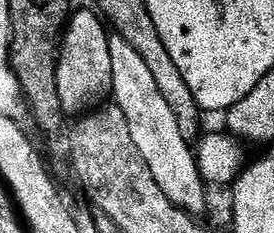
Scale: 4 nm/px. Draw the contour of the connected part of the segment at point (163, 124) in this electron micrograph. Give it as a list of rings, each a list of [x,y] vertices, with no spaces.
[[[109,37],[111,67],[113,69],[111,97],[118,108],[122,108],[122,116],[126,116],[126,124],[130,124],[130,137],[134,140],[134,148],[146,160],[146,168],[158,180],[158,188],[166,192],[166,196],[179,210],[193,216],[208,206],[206,183],[200,175],[197,156],[189,139],[182,136],[178,128],[178,120],[174,120],[174,112],[166,105],[162,92],[158,92],[158,84],[150,68],[146,68],[142,56],[126,44],[120,37]]]

